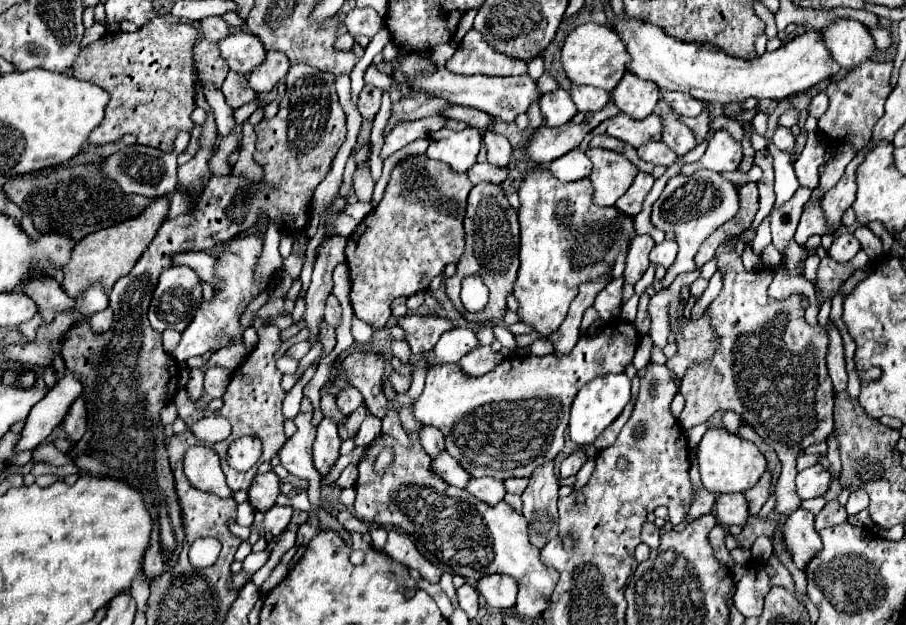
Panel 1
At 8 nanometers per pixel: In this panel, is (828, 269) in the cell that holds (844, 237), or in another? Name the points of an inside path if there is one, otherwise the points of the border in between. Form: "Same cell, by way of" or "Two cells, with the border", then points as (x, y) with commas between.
Two cells, with the border (828, 255), (833, 260), (846, 264), (861, 249)

